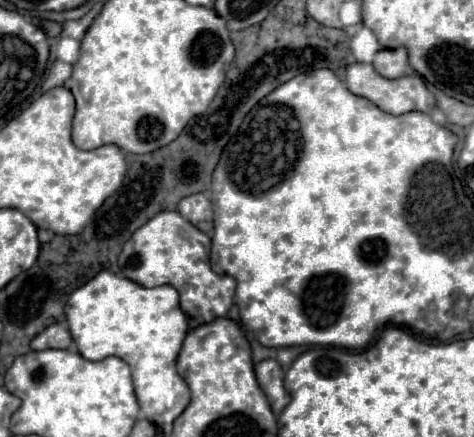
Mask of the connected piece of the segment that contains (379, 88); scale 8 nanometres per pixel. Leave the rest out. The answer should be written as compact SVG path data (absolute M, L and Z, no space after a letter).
M350 64L346 68L346 88L362 98L368 98L370 102L374 102L378 108L382 108L388 114L406 114L412 110L420 110L420 112L430 112L434 106L434 96L428 92L424 80L420 76L404 76L404 78L396 78L396 80L388 80L384 76L378 76L378 72L374 70L372 64Z

